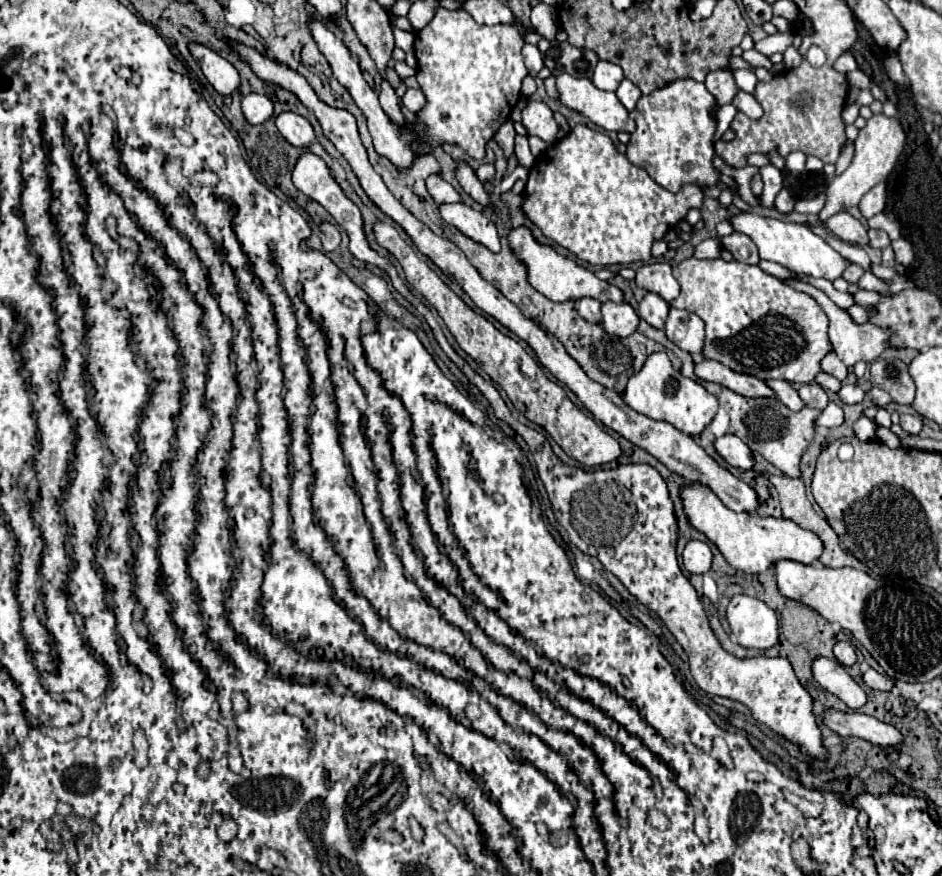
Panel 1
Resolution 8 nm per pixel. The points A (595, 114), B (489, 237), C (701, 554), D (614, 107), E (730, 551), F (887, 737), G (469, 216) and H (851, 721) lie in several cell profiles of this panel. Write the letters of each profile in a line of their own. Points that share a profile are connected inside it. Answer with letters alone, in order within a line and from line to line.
A D
B G
C
E
F H

